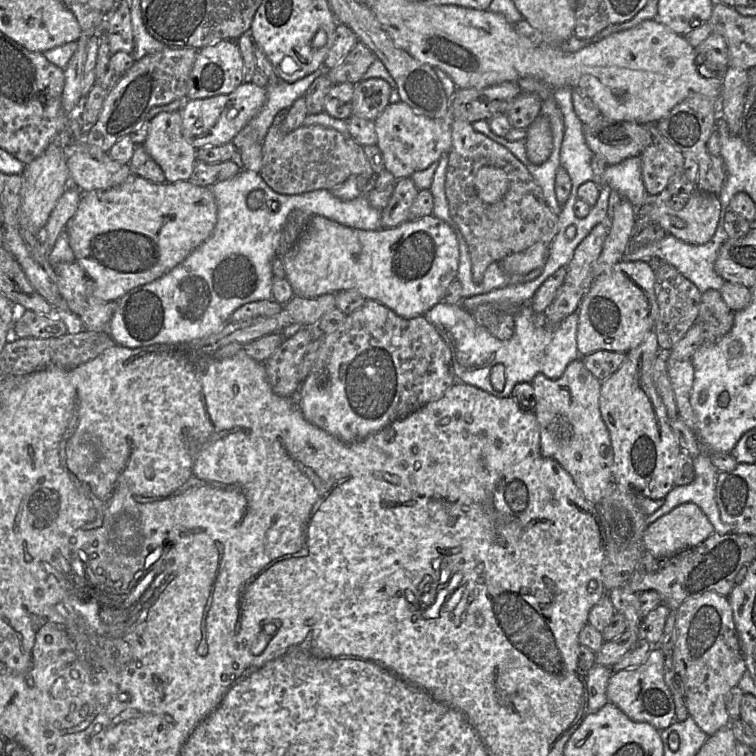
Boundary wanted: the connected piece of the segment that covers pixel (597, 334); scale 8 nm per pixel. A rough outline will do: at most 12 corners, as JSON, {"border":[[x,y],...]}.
{"border":[[622,259],[582,298],[577,349],[628,353],[654,330],[655,273]]}

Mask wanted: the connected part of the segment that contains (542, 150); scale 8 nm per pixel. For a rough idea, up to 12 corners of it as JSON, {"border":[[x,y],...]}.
{"border":[[539,114],[526,131],[528,160],[540,165],[550,156],[553,137]]}

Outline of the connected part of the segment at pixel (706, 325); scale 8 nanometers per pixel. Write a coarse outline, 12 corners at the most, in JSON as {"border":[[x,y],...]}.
{"border":[[720,291],[701,294],[695,323],[702,344],[732,328],[734,312]]}

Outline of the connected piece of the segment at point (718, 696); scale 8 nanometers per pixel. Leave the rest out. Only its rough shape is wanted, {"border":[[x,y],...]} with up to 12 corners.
{"border":[[727,596],[677,609],[672,650],[689,715],[729,726],[746,671]]}

